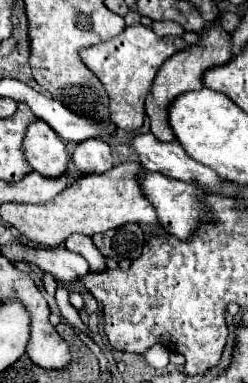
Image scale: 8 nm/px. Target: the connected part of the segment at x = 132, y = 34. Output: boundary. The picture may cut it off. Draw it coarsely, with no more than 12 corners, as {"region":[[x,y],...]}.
{"region":[[129,25],[81,49],[109,119],[137,131],[157,69],[181,37]]}

